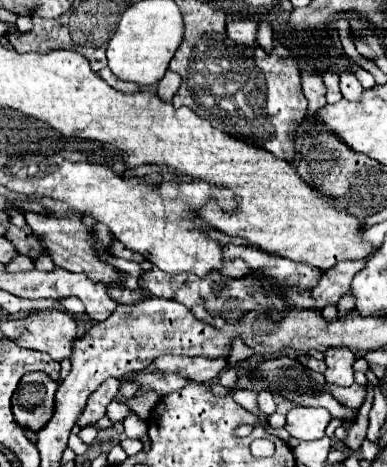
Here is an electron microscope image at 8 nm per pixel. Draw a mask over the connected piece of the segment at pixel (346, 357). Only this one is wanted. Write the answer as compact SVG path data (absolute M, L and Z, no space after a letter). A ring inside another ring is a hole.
M328 348L324 352L328 370L324 372L326 382L336 386L350 386L354 384L354 370L352 370L352 350L348 348Z

